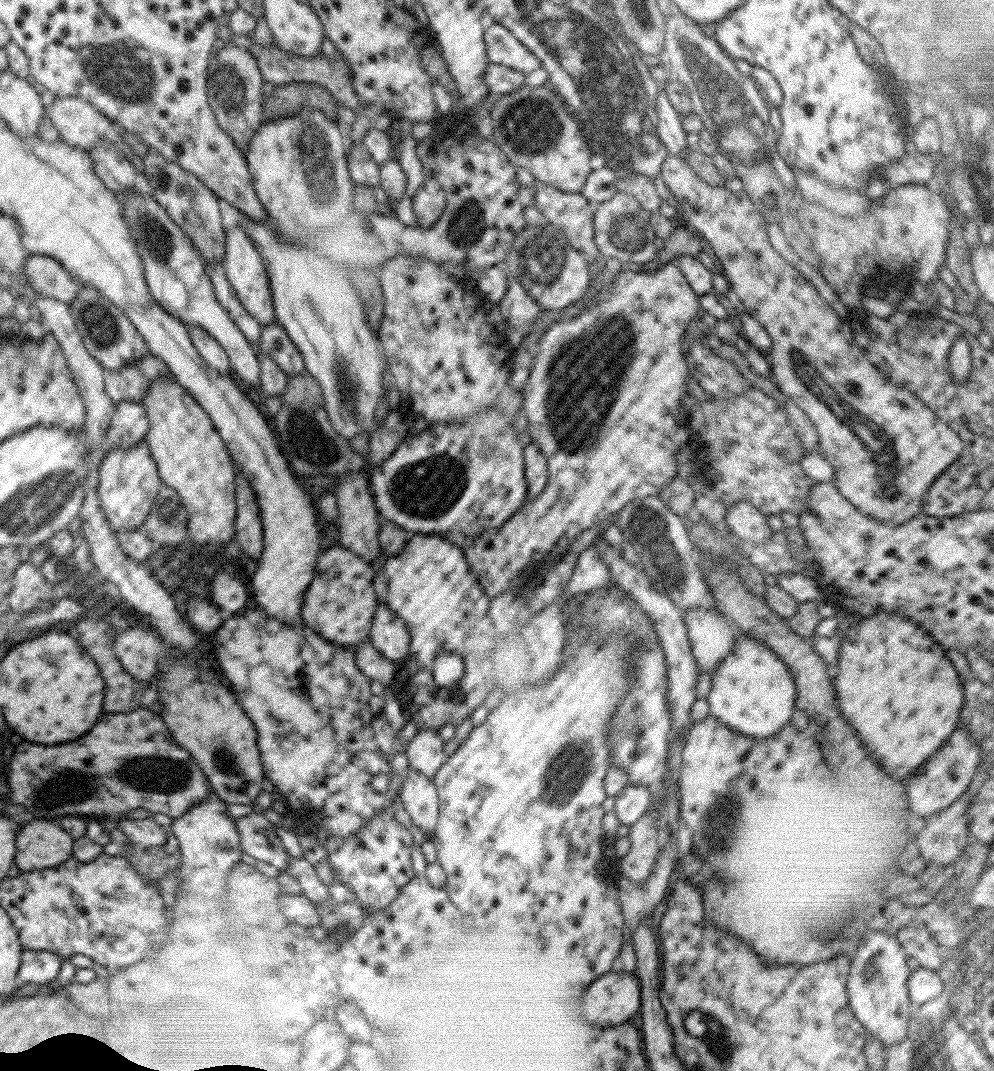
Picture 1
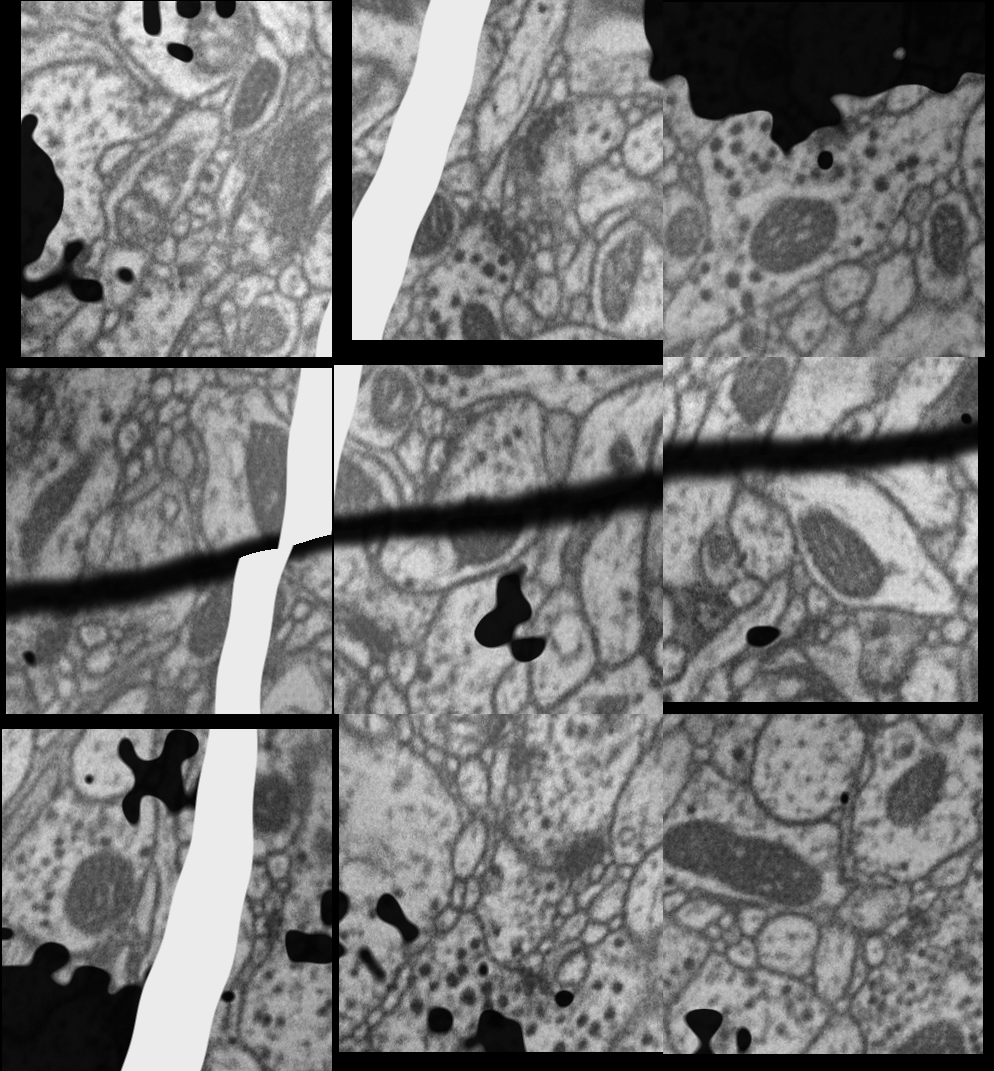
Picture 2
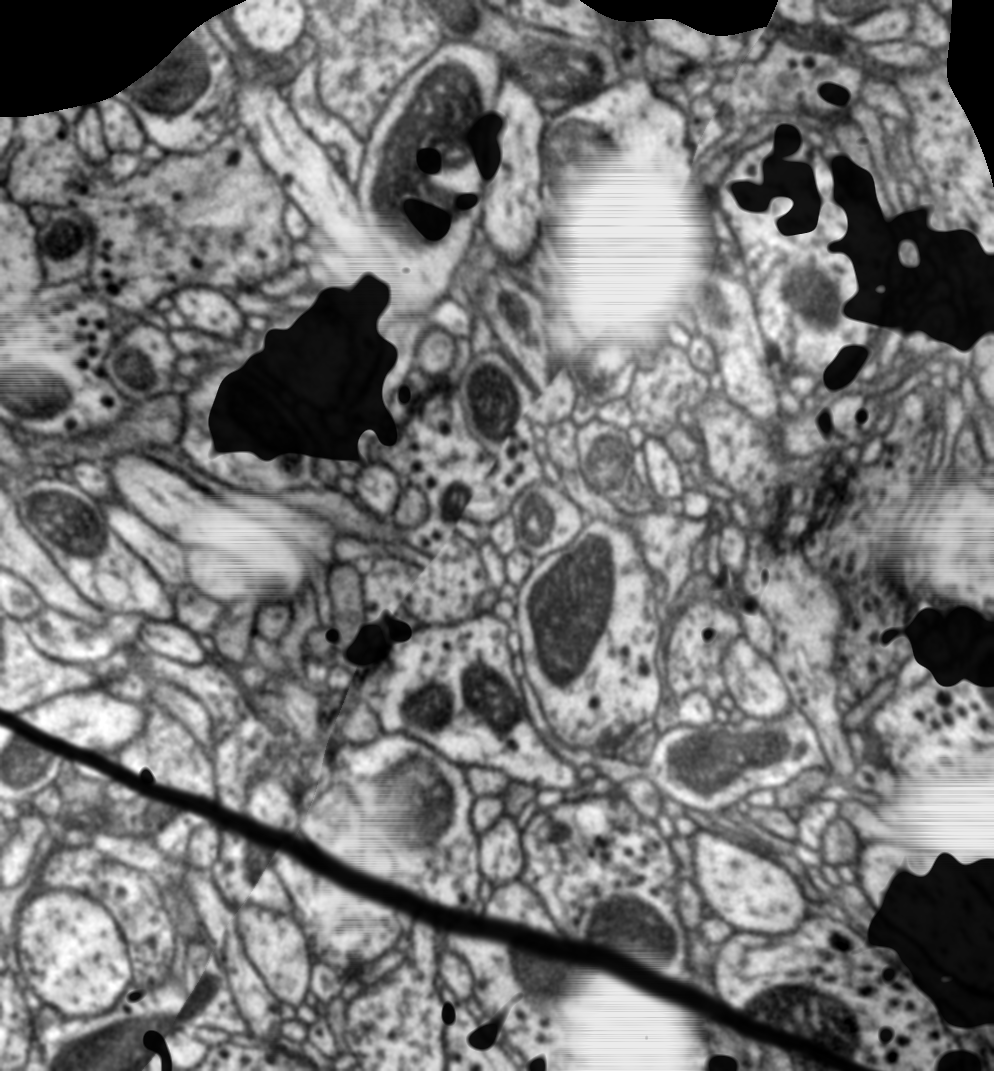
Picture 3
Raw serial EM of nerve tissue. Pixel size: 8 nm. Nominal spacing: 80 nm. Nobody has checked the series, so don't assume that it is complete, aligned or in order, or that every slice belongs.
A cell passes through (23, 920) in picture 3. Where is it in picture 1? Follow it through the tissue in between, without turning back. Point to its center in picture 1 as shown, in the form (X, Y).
(52, 696)

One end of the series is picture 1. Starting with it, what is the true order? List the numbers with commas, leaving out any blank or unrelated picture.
1, 2, 3

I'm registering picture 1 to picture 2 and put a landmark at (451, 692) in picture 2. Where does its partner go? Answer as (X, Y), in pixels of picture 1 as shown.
(451, 635)

